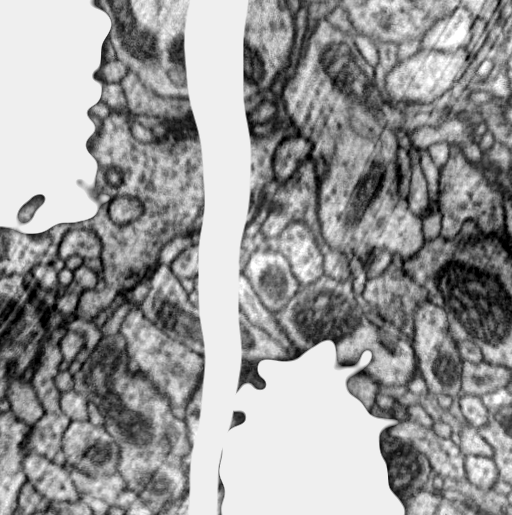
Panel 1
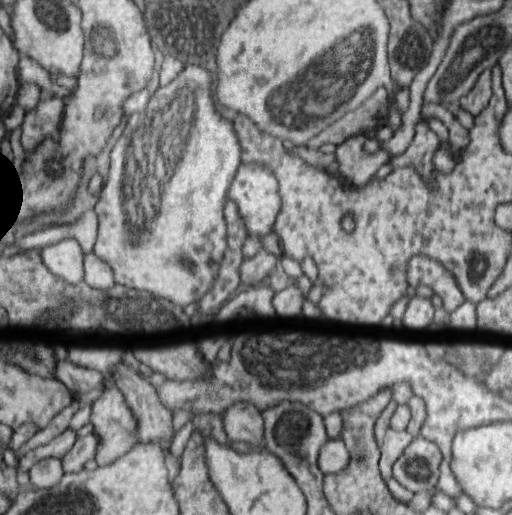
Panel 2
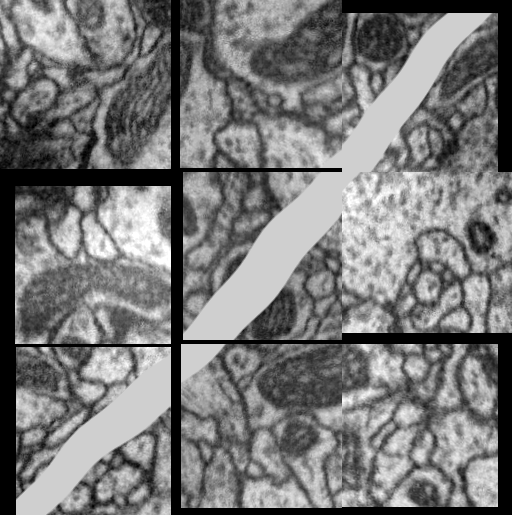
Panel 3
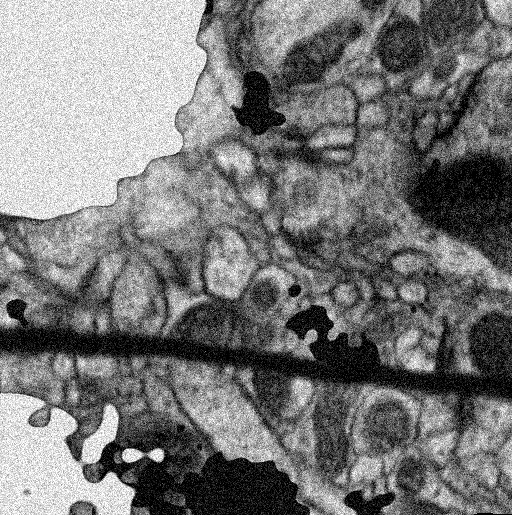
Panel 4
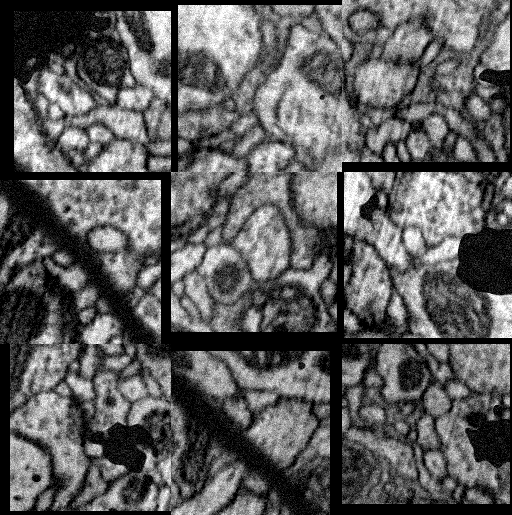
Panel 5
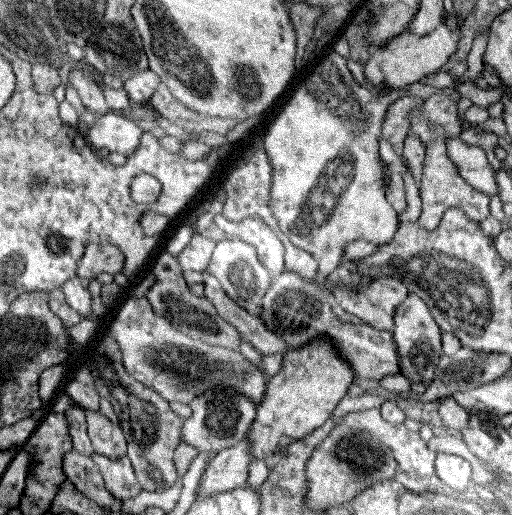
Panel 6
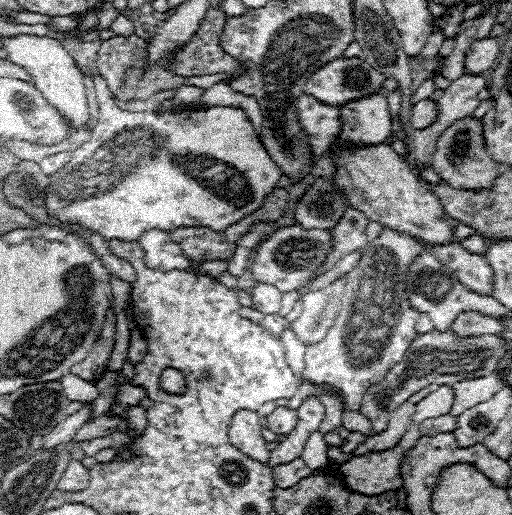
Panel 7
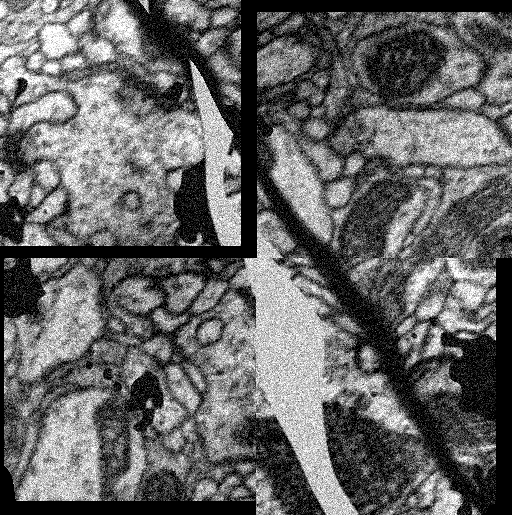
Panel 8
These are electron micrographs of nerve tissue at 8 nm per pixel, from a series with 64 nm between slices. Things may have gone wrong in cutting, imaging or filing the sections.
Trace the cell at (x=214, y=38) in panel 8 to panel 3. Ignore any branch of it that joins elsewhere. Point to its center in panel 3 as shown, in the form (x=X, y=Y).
(x=33, y=436)

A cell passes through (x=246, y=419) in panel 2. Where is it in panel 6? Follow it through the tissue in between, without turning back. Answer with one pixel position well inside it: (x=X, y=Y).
(x=229, y=469)

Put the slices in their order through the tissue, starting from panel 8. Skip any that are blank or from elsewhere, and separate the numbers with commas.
8, 4, 5, 1, 6, 7, 3, 2

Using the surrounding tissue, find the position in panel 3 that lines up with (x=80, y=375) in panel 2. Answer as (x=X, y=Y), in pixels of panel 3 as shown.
(x=82, y=392)

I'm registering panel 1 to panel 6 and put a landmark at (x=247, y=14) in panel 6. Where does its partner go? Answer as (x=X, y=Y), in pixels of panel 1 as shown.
(x=256, y=4)

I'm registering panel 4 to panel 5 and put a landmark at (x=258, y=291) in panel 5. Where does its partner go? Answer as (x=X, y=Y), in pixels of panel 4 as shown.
(x=230, y=312)

